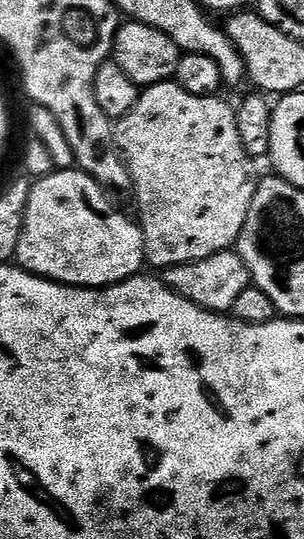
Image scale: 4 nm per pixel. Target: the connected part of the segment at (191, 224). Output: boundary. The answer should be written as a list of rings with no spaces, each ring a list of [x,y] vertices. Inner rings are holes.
[[[175,82],[156,84],[152,88],[145,88],[140,93],[138,102],[130,114],[126,114],[121,120],[115,121],[116,147],[120,149],[121,156],[128,166],[128,173],[132,176],[131,187],[136,188],[136,200],[140,203],[140,216],[138,223],[140,231],[144,233],[144,254],[149,265],[153,264],[157,270],[173,268],[179,264],[198,262],[202,258],[210,258],[219,252],[229,251],[239,240],[242,234],[242,226],[246,226],[246,214],[250,214],[250,202],[256,193],[258,176],[252,173],[253,157],[242,146],[242,138],[238,134],[238,122],[236,121],[236,109],[230,103],[220,100],[219,95],[195,96]]]

